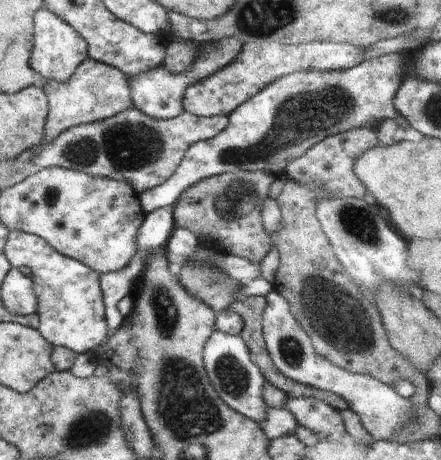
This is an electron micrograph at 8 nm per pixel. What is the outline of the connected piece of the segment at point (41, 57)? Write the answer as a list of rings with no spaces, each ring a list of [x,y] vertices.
[[[42,8],[34,14],[33,49],[30,57],[31,67],[47,81],[64,82],[72,76],[82,60],[86,60],[87,42],[69,25],[60,20],[49,8]]]

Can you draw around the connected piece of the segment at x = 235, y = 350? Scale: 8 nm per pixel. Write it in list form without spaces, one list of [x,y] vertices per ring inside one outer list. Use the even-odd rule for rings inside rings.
[[[214,329],[212,336],[204,345],[203,362],[208,380],[214,386],[220,400],[228,408],[239,412],[257,424],[264,422],[268,406],[262,398],[262,388],[266,379],[260,369],[252,362],[248,347],[240,335],[224,334]]]

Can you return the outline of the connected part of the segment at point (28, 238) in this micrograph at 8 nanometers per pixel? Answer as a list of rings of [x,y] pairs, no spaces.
[[[9,232],[4,252],[12,267],[28,266],[38,300],[38,332],[54,347],[64,347],[76,355],[92,351],[108,337],[108,324],[100,288],[100,273],[78,260],[54,250],[44,239],[30,233]]]

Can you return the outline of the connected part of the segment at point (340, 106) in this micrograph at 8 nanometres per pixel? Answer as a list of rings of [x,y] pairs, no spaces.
[[[390,53],[381,58],[364,60],[358,66],[346,70],[292,72],[290,76],[282,76],[280,80],[274,80],[272,84],[268,84],[266,88],[256,92],[250,100],[240,104],[230,114],[228,126],[220,134],[209,141],[198,141],[188,148],[182,162],[178,164],[176,172],[164,184],[159,184],[152,190],[139,194],[140,206],[146,213],[173,206],[180,198],[180,194],[186,188],[190,188],[192,184],[196,184],[204,178],[228,172],[258,171],[276,176],[285,170],[289,162],[302,156],[309,148],[325,138],[340,134],[340,132],[348,132],[348,130],[364,126],[376,125],[378,127],[384,120],[396,120],[398,124],[407,125],[406,120],[394,108],[394,98],[405,76],[407,60],[406,53]]]

